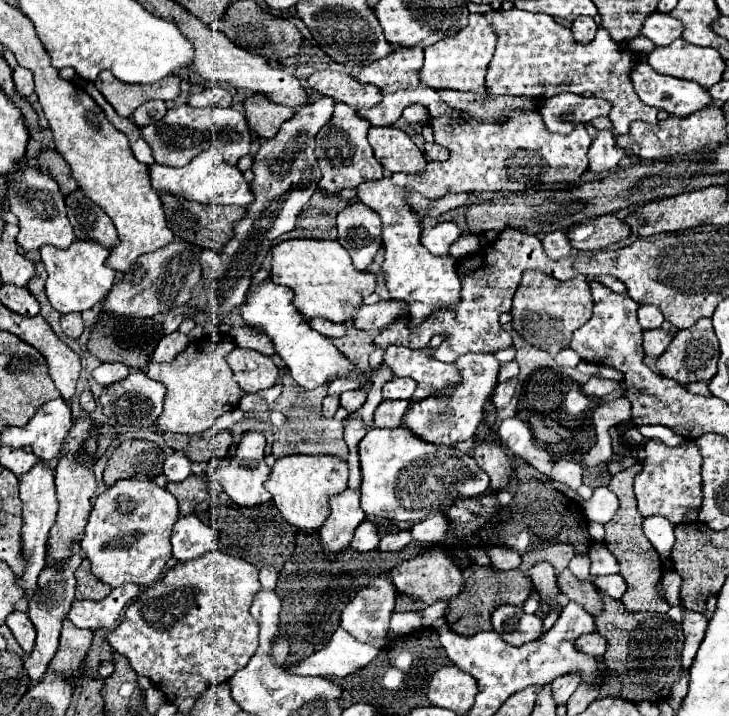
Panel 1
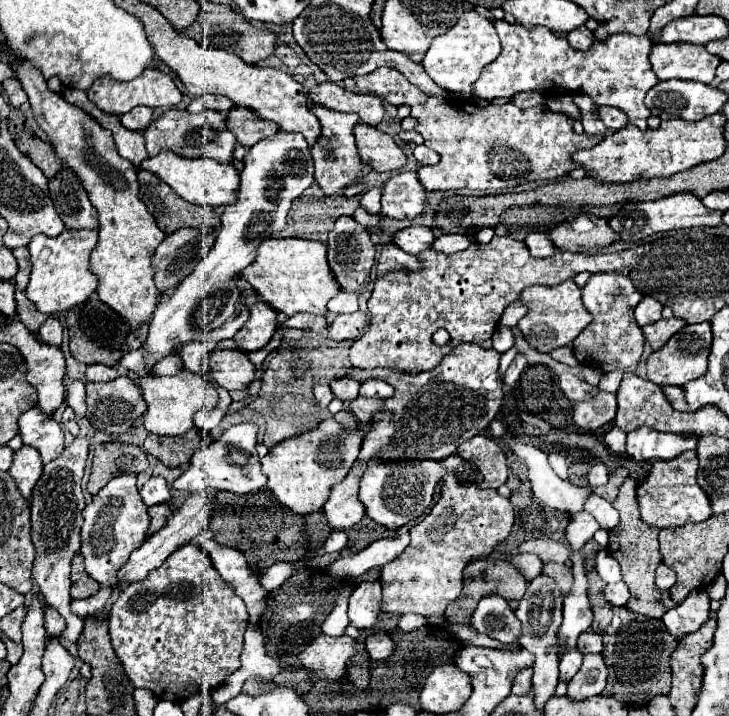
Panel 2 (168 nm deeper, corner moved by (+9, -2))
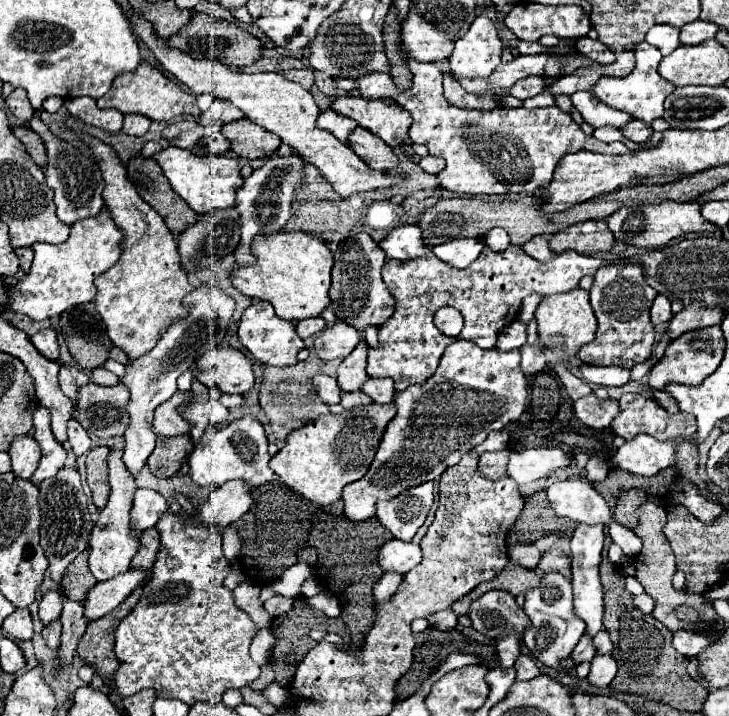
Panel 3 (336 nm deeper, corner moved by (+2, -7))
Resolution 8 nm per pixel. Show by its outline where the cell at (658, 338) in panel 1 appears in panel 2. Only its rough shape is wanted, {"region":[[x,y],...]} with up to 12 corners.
{"region":[[679,318],[659,320],[643,328],[645,340],[651,350],[663,344],[685,322]]}

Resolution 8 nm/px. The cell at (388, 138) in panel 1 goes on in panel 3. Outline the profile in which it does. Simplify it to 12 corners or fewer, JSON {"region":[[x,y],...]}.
{"region":[[356,127],[348,145],[368,167],[392,171],[400,163],[392,147]]}

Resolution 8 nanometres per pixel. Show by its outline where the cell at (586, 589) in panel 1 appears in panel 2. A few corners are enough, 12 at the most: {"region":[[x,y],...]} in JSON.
{"region":[[543,564],[543,574],[551,576],[563,596],[571,592],[573,572],[567,564]]}

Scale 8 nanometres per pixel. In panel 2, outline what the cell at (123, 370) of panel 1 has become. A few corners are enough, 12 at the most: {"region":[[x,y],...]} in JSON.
{"region":[[103,364],[87,366],[89,382],[111,382],[119,374]]}

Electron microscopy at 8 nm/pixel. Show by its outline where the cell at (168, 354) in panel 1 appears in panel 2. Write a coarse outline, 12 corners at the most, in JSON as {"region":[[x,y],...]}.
{"region":[[145,348],[127,352],[121,366],[137,376],[147,376]]}

